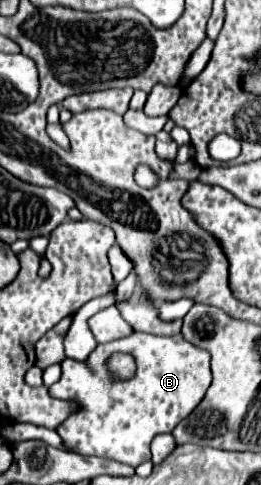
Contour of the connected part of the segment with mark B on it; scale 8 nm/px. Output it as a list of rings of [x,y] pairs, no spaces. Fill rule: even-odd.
[[[133,331],[129,337],[97,345],[91,353],[91,357],[81,363],[75,359],[65,359],[61,363],[61,379],[49,387],[49,395],[65,401],[79,403],[79,413],[71,413],[59,427],[57,433],[63,437],[65,445],[69,445],[75,453],[81,455],[97,455],[107,457],[113,461],[127,463],[131,467],[137,467],[143,461],[151,459],[149,445],[155,435],[171,433],[205,397],[205,391],[211,385],[211,355],[205,349],[199,349],[183,339],[183,335],[171,335],[171,337],[157,337],[149,333]],[[113,353],[129,353],[135,359],[137,371],[131,379],[119,379],[111,375],[107,361]]]

